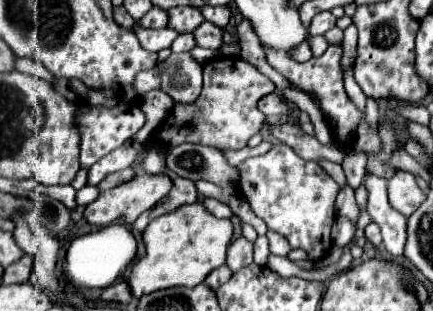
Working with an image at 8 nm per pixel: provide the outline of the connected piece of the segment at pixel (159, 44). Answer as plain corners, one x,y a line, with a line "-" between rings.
134,26
134,32
142,44
144,50
148,52
160,52
172,46
172,42
176,40
178,32
170,30
170,28
160,28
160,30
142,30
138,26

